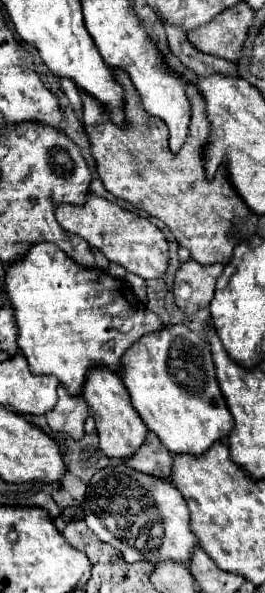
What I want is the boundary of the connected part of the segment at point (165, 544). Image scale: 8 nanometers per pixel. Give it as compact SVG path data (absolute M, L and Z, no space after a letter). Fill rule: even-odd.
M126 466L98 470L88 484L82 510L88 528L102 542L108 542L120 550L126 562L148 560L156 564L170 558L186 564L198 542L190 532L190 514L176 486L170 480L142 474Z

